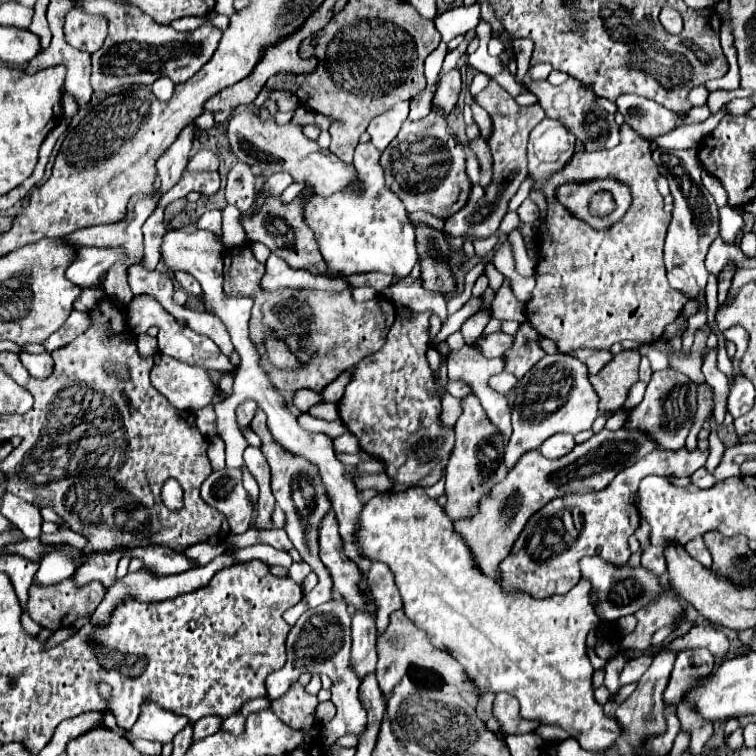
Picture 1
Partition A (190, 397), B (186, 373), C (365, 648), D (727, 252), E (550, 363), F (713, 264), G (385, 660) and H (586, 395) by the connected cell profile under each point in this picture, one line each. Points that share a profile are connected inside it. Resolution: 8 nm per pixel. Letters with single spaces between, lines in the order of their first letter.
A B
C
D F
E H
G

